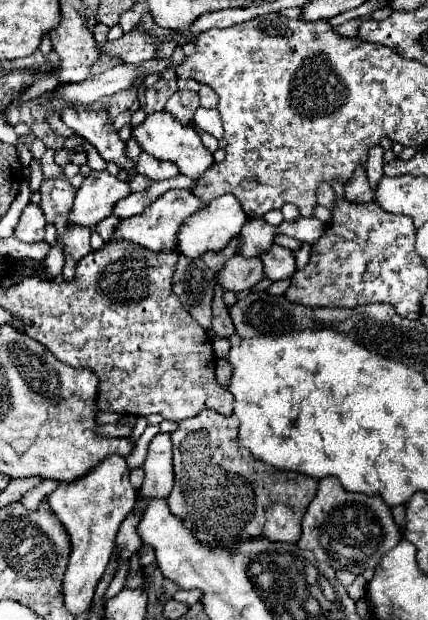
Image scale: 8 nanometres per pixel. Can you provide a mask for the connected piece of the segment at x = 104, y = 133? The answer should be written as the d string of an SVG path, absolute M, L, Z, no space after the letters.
M64 109L60 113L62 121L78 135L82 135L88 143L92 143L106 161L118 163L122 169L132 171L134 163L126 159L126 143L120 141L118 131L114 131L106 111L96 109Z

